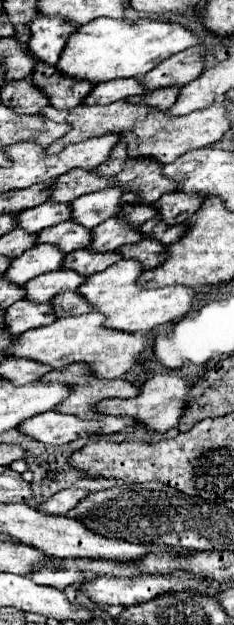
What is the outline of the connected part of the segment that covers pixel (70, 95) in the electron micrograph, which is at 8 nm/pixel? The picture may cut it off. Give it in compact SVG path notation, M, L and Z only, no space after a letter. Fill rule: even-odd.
M41 61L35 63L31 77L37 81L37 85L41 85L41 89L45 89L45 97L49 97L49 103L55 109L77 107L85 99L85 93L93 89L93 83L61 77L55 67L43 65Z

